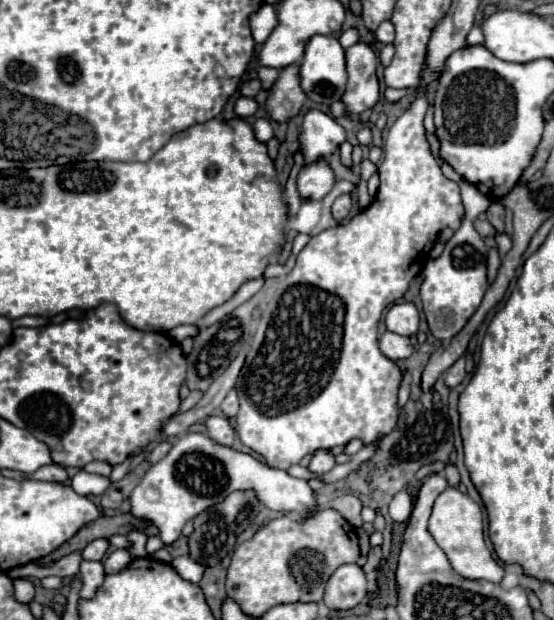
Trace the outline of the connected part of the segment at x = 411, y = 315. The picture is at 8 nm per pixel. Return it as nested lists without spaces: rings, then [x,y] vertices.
[[[400,302],[390,306],[384,320],[386,320],[386,330],[394,334],[412,336],[418,332],[418,310],[412,302]]]

